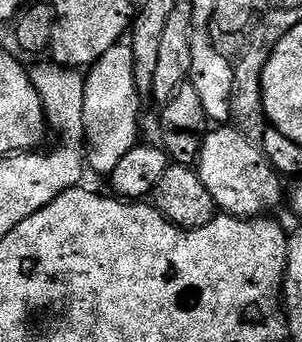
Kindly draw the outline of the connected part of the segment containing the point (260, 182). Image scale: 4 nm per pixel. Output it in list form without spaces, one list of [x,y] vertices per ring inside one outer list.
[[[232,125],[217,126],[205,134],[200,144],[198,170],[202,185],[210,189],[210,197],[214,197],[217,208],[225,215],[251,219],[272,213],[280,203],[281,176],[273,170],[261,148],[251,144]]]

